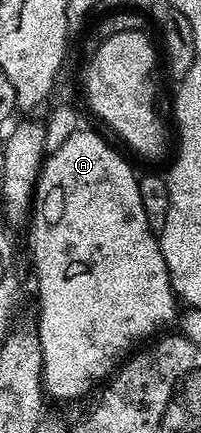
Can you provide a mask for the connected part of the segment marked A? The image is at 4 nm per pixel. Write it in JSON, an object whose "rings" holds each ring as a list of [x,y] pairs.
{"rings":[[[79,128],[72,136],[68,136],[68,140],[64,140],[64,144],[60,144],[60,148],[51,150],[45,155],[42,172],[34,187],[32,213],[29,215],[28,223],[30,222],[30,250],[34,253],[34,274],[38,277],[38,326],[36,325],[36,333],[40,340],[40,352],[42,353],[42,385],[49,397],[51,394],[52,397],[59,398],[62,402],[70,402],[73,398],[82,398],[97,382],[99,384],[105,383],[119,369],[120,363],[135,347],[153,339],[155,335],[162,332],[157,332],[157,330],[164,329],[173,318],[175,321],[176,315],[179,313],[180,302],[170,283],[168,268],[164,264],[162,247],[155,231],[150,229],[148,216],[144,216],[144,208],[140,205],[138,180],[139,175],[134,174],[133,168],[96,131]]]}

